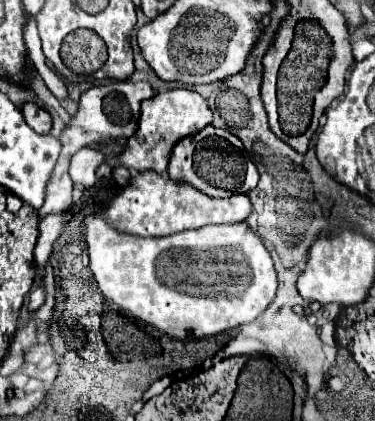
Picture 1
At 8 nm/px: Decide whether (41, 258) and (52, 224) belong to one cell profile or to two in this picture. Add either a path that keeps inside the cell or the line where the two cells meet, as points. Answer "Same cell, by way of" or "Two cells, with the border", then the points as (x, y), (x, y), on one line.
Same cell, by way of (43, 241)

